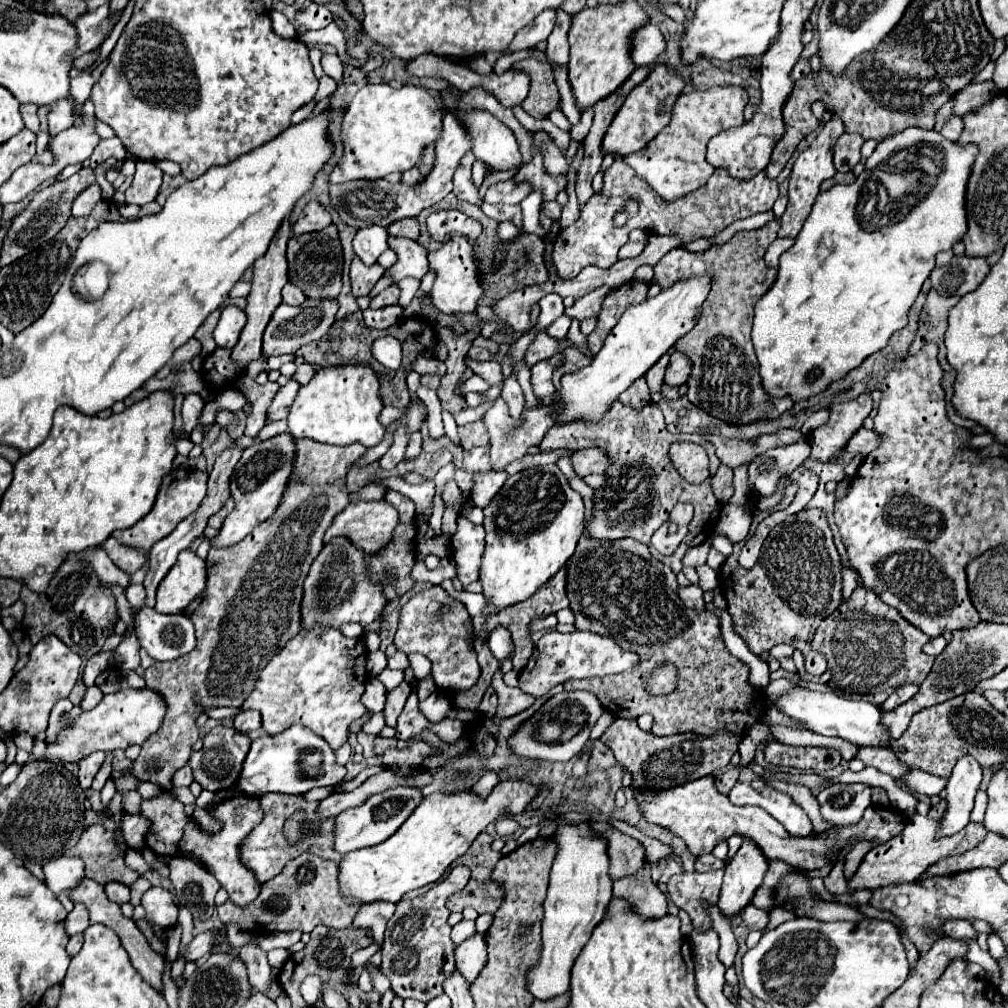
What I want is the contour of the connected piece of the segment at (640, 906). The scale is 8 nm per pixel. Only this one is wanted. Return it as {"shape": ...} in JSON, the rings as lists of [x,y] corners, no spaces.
{"shape":[[[651,863],[627,879],[613,883],[613,897],[631,905],[641,919],[661,919],[667,915],[667,899],[651,881]]]}

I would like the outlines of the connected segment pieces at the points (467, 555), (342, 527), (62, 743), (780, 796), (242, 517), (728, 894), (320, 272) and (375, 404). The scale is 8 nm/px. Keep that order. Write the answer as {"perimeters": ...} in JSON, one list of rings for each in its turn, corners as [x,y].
{"perimeters":[[[[459,519],[457,533],[451,539],[451,557],[457,563],[457,577],[463,585],[479,579],[479,563],[485,547],[485,531],[481,525]]],[[[349,503],[335,515],[331,527],[325,531],[323,543],[331,543],[335,537],[347,537],[355,547],[367,553],[381,551],[393,535],[397,523],[397,511],[385,503]]],[[[121,689],[117,693],[109,693],[97,707],[83,711],[69,727],[59,731],[55,741],[47,743],[43,759],[55,763],[77,763],[95,751],[111,753],[117,749],[127,749],[129,745],[143,745],[143,741],[161,727],[165,709],[167,707],[159,693],[149,689]]],[[[737,781],[729,793],[731,803],[749,803],[765,809],[771,817],[775,817],[793,837],[811,837],[813,825],[805,811],[787,795],[773,787],[753,789],[747,783]]],[[[281,433],[269,441],[247,447],[243,451],[231,475],[231,497],[235,499],[235,509],[227,515],[223,527],[211,539],[211,547],[231,547],[243,541],[261,521],[275,513],[275,507],[279,505],[279,499],[283,495],[283,487],[287,487],[287,475],[291,473],[293,453],[295,445],[289,433]]],[[[743,841],[743,847],[725,867],[725,881],[721,887],[717,907],[725,919],[741,915],[741,911],[751,903],[757,887],[763,883],[767,871],[767,859],[753,843]]],[[[329,225],[323,231],[293,237],[287,245],[287,261],[289,261],[289,281],[299,289],[303,289],[307,299],[337,299],[341,291],[343,255],[335,225]]],[[[325,367],[299,389],[295,403],[289,407],[287,425],[293,437],[309,437],[329,445],[361,443],[373,447],[383,439],[383,425],[377,421],[381,409],[379,381],[371,367]]]]}

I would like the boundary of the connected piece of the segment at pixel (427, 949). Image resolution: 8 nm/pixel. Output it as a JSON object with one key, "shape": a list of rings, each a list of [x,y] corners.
{"shape":[[[457,865],[449,871],[441,883],[435,883],[425,895],[415,897],[411,901],[399,901],[395,915],[387,923],[385,941],[381,947],[383,963],[381,971],[391,981],[391,989],[407,999],[419,999],[423,1003],[431,1001],[433,995],[443,993],[443,979],[455,971],[455,957],[453,957],[453,943],[449,939],[451,927],[447,925],[449,909],[445,907],[445,901],[461,891],[469,881],[469,869],[465,865]]]}

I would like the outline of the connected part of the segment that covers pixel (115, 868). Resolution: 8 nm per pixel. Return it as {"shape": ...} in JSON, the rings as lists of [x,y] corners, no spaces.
{"shape":[[[95,823],[83,831],[79,843],[65,851],[67,857],[81,857],[85,861],[85,875],[101,885],[121,881],[131,885],[139,873],[123,863],[125,853],[115,845],[115,831],[107,831],[103,823]]]}

